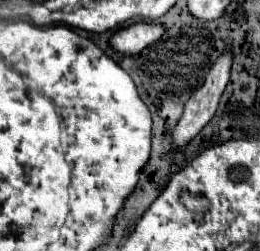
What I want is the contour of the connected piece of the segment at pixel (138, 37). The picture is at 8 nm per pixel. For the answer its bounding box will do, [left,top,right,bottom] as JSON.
[111,21,163,55]

